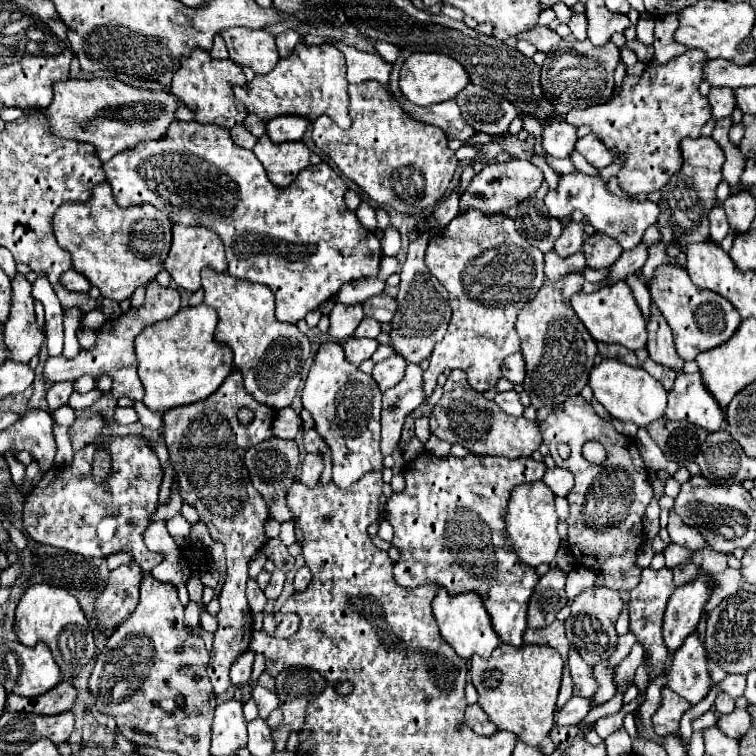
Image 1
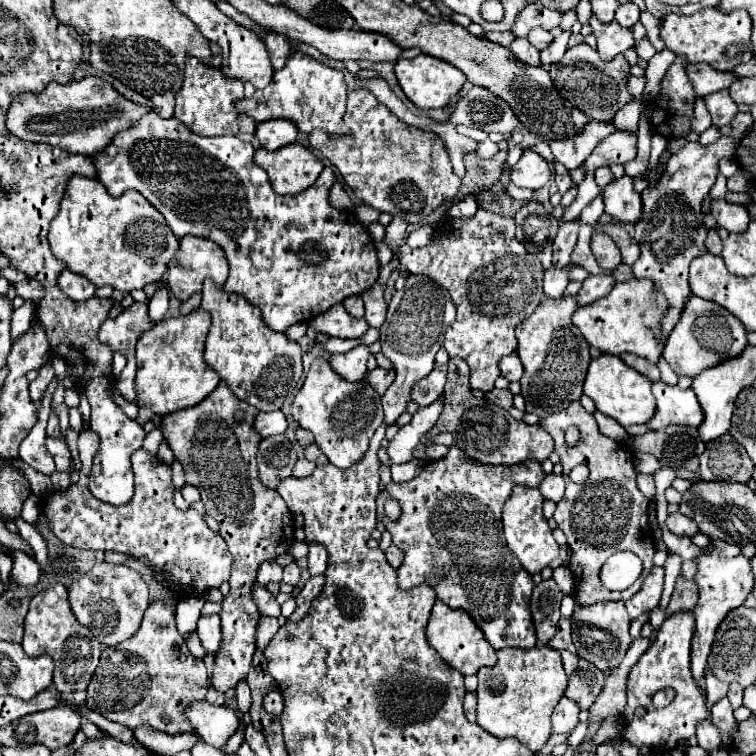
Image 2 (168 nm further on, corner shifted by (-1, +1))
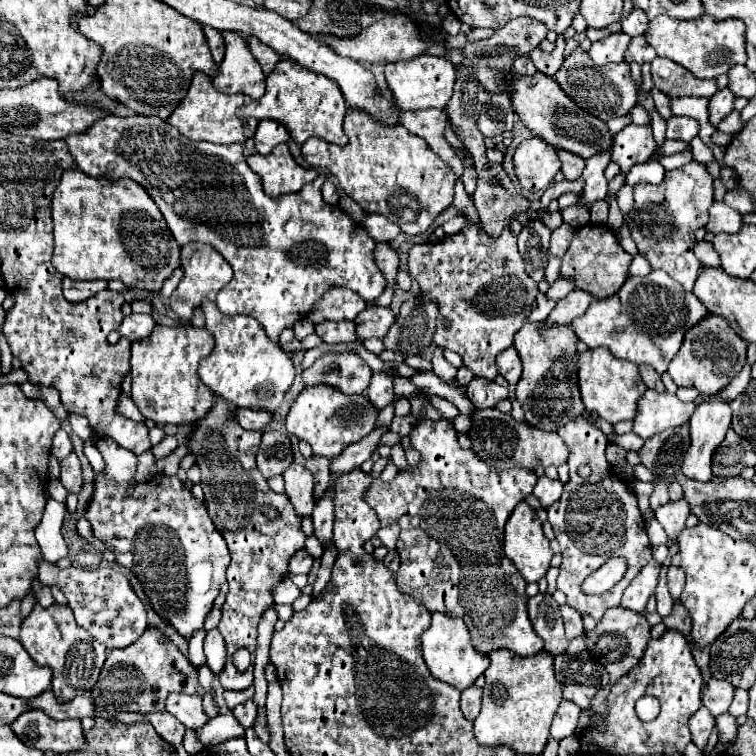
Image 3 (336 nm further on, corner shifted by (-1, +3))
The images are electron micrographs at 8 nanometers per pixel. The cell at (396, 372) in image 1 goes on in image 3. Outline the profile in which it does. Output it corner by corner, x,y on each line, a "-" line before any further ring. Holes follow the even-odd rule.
373,372
367,396
379,410
385,408
393,400
393,376
389,372

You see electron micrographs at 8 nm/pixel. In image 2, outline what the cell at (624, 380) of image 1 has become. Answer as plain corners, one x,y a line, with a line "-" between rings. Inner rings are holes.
601,354
589,364
583,394
595,402
601,414
617,420
623,428
627,428
631,424
645,424
655,414
655,398
651,394
651,384
653,382
647,376
629,368
619,356

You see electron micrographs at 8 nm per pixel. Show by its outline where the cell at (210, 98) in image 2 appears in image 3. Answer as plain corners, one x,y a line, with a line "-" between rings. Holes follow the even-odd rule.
195,72
189,92
183,98
183,102
175,108
175,112
167,118
169,124
173,124
181,134
189,136
191,140
209,140
215,144
233,144
233,142
245,142
255,134
257,120
253,118
239,118
235,110
243,106
245,94
223,94
213,88
211,78
203,72

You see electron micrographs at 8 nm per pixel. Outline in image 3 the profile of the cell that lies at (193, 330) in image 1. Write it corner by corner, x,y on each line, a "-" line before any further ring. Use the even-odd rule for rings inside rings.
157,324
151,336
131,344
131,398
141,414
161,424
193,424
215,402
215,394
197,376
199,360
213,348
213,336
207,328
161,326

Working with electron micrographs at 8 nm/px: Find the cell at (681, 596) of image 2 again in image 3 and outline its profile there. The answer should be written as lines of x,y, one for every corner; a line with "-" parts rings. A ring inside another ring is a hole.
675,598
675,600
673,600
673,610
671,610
671,614
669,614
669,616
665,616
665,618
663,618
663,624
665,624
667,628
673,628
673,630
683,632
683,634
691,640
691,636
689,636
691,616
689,616
689,610
687,610
687,608
683,608
683,602
681,602
679,598

